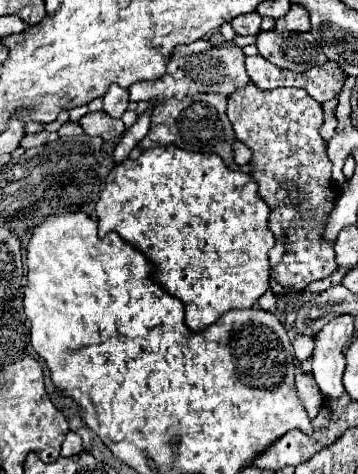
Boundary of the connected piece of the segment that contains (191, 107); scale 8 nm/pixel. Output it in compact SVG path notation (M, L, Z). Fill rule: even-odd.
M195 94L195 96L185 96L183 100L165 100L159 102L153 108L151 114L151 130L149 134L139 142L143 150L151 146L169 146L177 144L183 150L193 150L193 152L215 152L219 154L227 166L237 170L239 166L233 162L233 150L231 144L235 140L233 128L227 120L227 98L223 94Z

